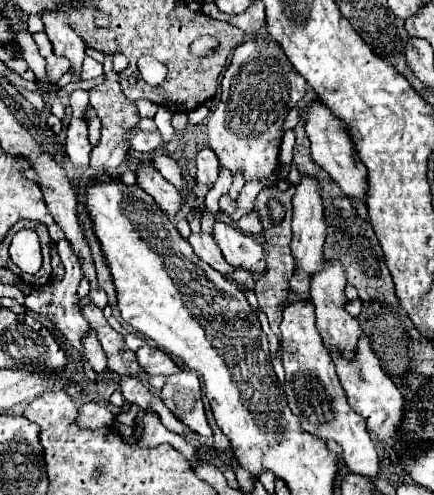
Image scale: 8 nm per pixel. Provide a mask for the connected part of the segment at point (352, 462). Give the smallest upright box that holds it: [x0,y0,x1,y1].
[280,301,380,477]

